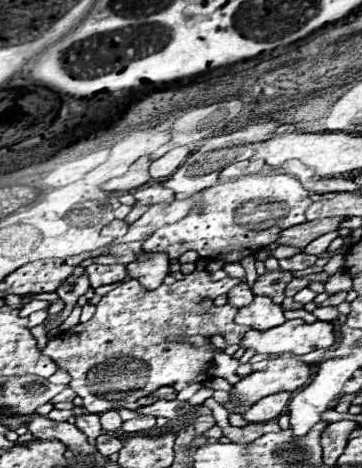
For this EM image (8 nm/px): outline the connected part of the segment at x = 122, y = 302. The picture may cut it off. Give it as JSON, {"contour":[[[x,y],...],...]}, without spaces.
{"contour":[[[193,271],[185,275],[181,281],[175,281],[173,285],[161,285],[159,289],[143,289],[139,281],[127,279],[113,291],[101,297],[97,303],[95,315],[87,323],[79,323],[67,331],[61,331],[53,335],[47,345],[43,347],[43,355],[51,357],[63,371],[71,375],[71,387],[75,393],[83,399],[83,407],[89,413],[103,413],[109,409],[119,409],[125,403],[137,403],[141,397],[153,393],[155,389],[163,385],[171,385],[175,391],[181,391],[183,387],[191,383],[205,383],[209,379],[207,367],[211,363],[213,367],[213,353],[215,347],[209,343],[205,347],[193,347],[185,341],[169,341],[169,335],[177,335],[181,339],[187,339],[191,335],[201,335],[205,339],[211,339],[213,335],[221,335],[229,345],[241,341],[241,337],[250,330],[233,323],[235,307],[215,307],[213,299],[217,295],[229,293],[231,287],[235,287],[239,279],[225,277],[221,281],[211,281],[211,275],[205,271]]]}

